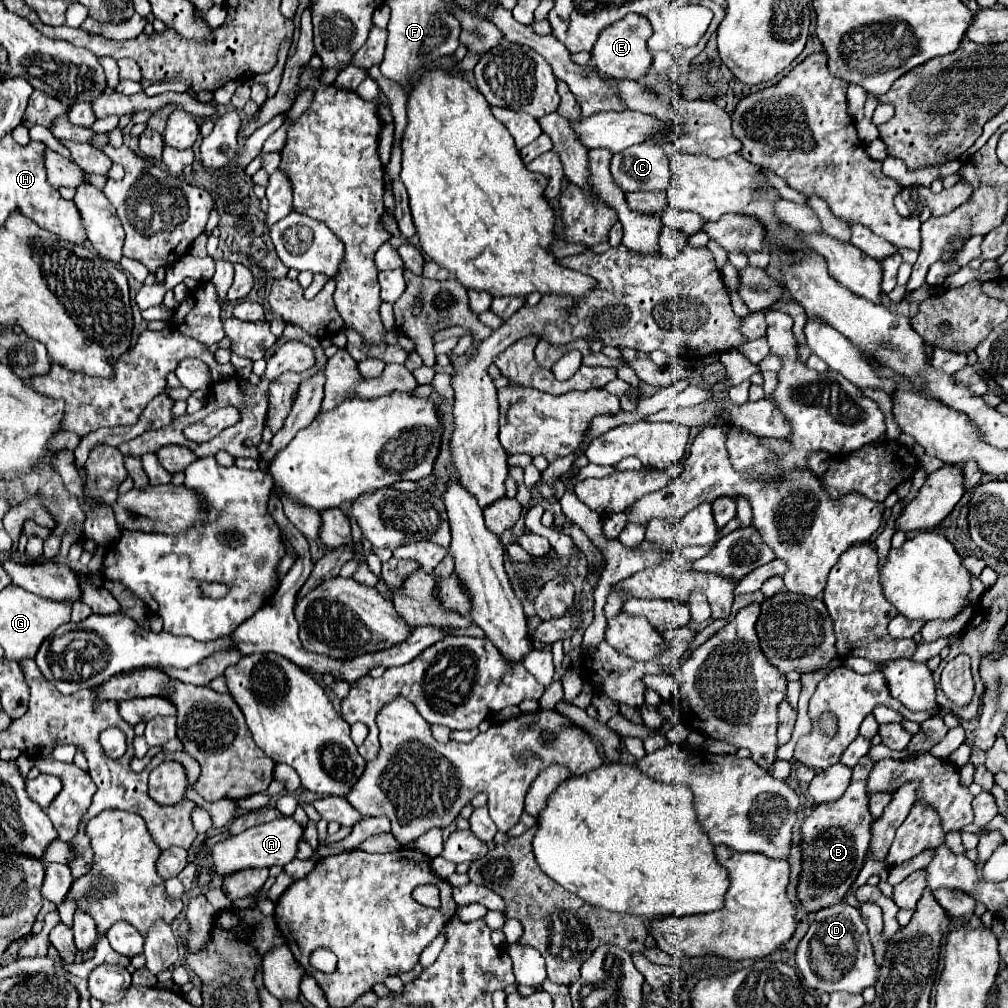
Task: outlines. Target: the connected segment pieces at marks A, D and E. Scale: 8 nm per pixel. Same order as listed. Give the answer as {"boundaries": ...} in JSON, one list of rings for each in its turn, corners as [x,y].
{"boundaries":[[[[276,818],[272,822],[248,828],[238,836],[230,836],[212,848],[214,874],[218,874],[220,878],[226,878],[246,868],[272,868],[272,866],[282,868],[294,858],[298,850],[298,840],[302,838],[302,834],[304,834],[304,828],[294,818]]],[[[842,900],[838,906],[828,906],[810,916],[810,928],[800,940],[796,950],[796,964],[810,988],[822,992],[848,992],[862,994],[864,988],[874,986],[880,974],[880,966],[874,960],[868,928],[858,912]]],[[[628,14],[602,30],[594,50],[592,64],[606,76],[616,80],[640,80],[652,66],[652,52],[648,50],[648,38],[652,36],[652,24],[642,14]]]]}

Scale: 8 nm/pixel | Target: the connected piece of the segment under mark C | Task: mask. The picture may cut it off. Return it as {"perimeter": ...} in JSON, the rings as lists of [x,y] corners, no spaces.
{"perimeter":[[[636,144],[614,154],[610,170],[624,194],[634,190],[666,192],[670,186],[670,160],[656,144]]]}

